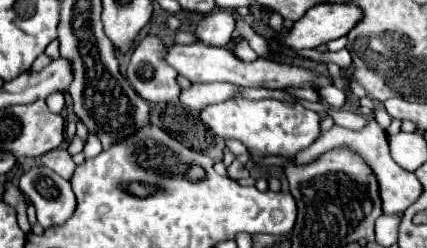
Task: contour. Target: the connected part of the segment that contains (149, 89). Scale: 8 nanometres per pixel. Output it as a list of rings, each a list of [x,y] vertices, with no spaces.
[[[146,35],[146,37],[142,37],[142,41],[138,43],[138,47],[134,49],[134,53],[130,57],[126,77],[128,77],[130,85],[138,91],[138,95],[142,99],[146,99],[148,103],[178,103],[178,97],[182,93],[182,89],[176,81],[178,71],[164,61],[166,49],[168,47],[156,35]]]

